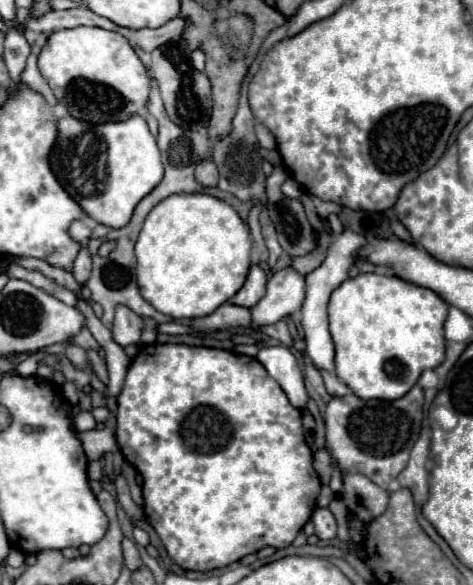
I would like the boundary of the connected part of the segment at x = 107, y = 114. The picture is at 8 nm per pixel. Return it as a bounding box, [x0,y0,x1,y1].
[39,26,149,124]

